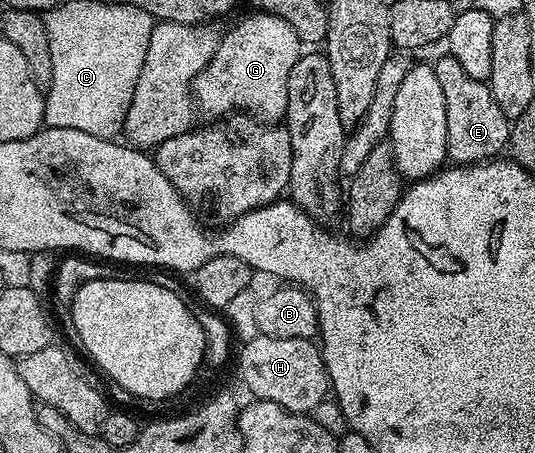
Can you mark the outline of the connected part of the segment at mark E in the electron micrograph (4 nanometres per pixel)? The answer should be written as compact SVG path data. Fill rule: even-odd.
M443 55L433 62L436 80L444 90L444 115L448 115L448 139L446 156L455 166L481 165L484 161L493 161L498 153L510 144L511 118L500 111L496 99L492 99L489 84L480 79L472 79L456 59Z

